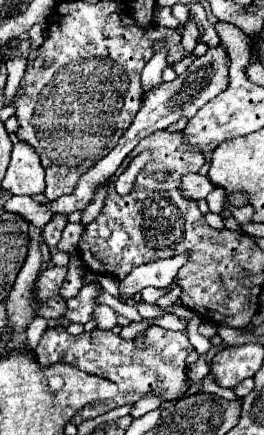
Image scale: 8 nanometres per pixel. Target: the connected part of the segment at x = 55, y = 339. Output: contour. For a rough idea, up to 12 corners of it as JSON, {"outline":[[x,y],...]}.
{"outline":[[151,326],[143,344],[111,330],[47,328],[37,362],[117,384],[111,408],[187,390],[187,332]]}

